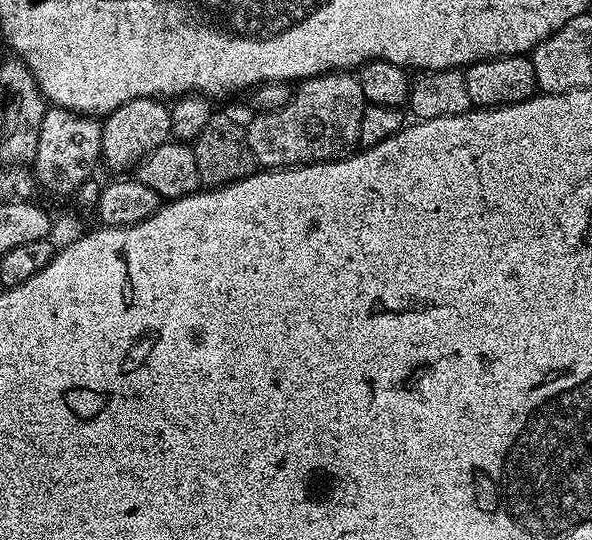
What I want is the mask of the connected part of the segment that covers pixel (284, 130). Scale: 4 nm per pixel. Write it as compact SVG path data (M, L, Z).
M332 71L300 80L298 85L288 105L280 109L256 112L255 118L251 122L246 122L249 151L255 156L256 166L264 170L294 169L296 165L344 161L360 148L361 115L368 101L365 99L358 76L351 71Z

